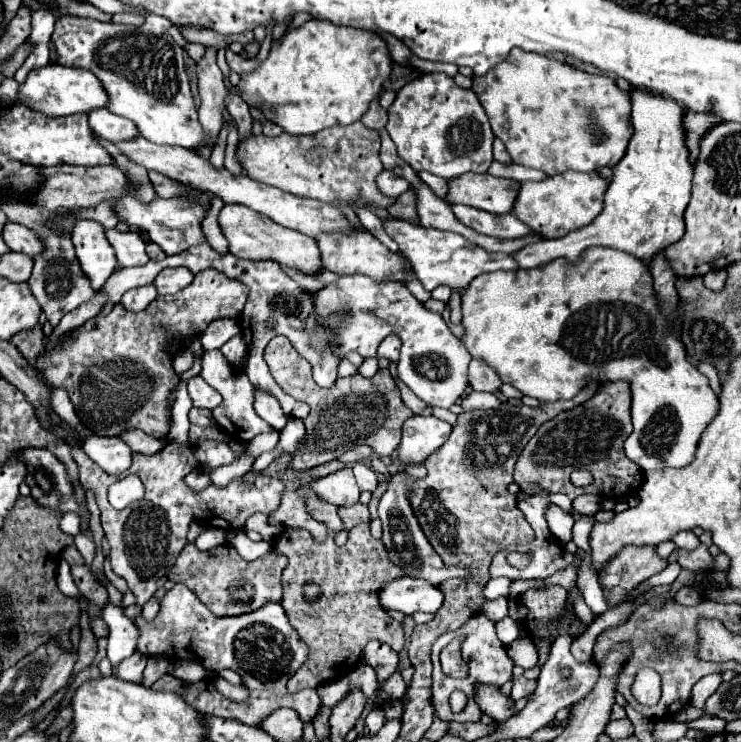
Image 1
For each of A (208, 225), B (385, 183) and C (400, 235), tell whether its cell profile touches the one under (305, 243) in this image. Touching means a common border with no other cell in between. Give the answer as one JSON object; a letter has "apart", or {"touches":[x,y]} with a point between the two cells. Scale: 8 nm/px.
{"A":{"touches":[221,228]},"B":"apart","C":"apart"}

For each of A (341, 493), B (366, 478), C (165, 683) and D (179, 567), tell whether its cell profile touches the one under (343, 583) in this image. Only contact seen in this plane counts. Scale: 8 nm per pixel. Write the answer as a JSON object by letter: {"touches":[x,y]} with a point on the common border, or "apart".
{"A":{"touches":[321,497]},"B":"apart","C":{"touches":[307,655]},"D":{"touches":[282,570]}}

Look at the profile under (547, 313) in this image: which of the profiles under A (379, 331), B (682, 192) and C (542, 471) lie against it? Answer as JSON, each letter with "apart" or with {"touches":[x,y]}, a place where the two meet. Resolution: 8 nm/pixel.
{"A":{"touches":[465,348]},"B":{"touches":[582,252]},"C":{"touches":[630,416]}}

